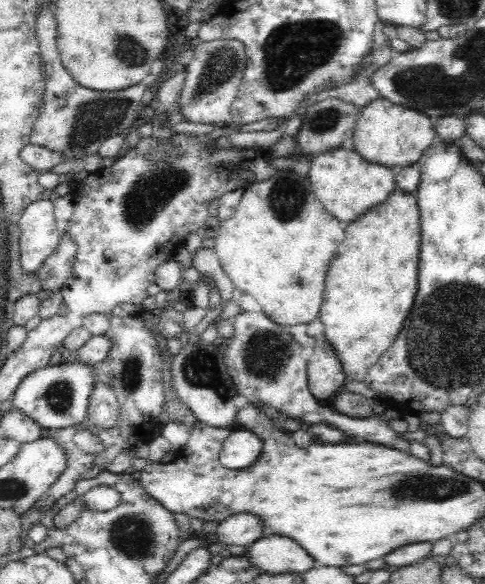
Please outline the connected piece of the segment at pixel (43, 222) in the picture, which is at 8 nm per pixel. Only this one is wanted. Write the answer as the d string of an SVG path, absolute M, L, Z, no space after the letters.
M40 198L28 204L18 228L19 262L27 273L35 274L62 236L55 221L53 201Z

